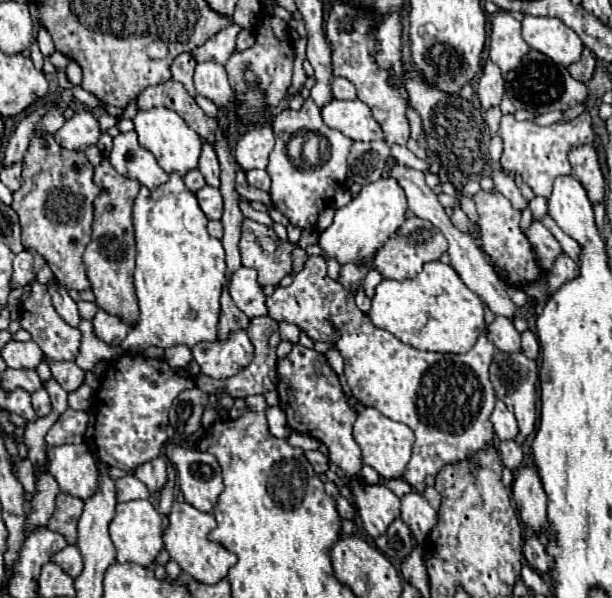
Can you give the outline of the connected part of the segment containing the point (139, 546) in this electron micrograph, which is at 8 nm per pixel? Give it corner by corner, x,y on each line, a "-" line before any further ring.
133,500
115,506
115,516
109,524
111,540
117,548
117,562
135,562
139,566
149,566
159,550
163,548
161,540
161,514
155,510
151,500

